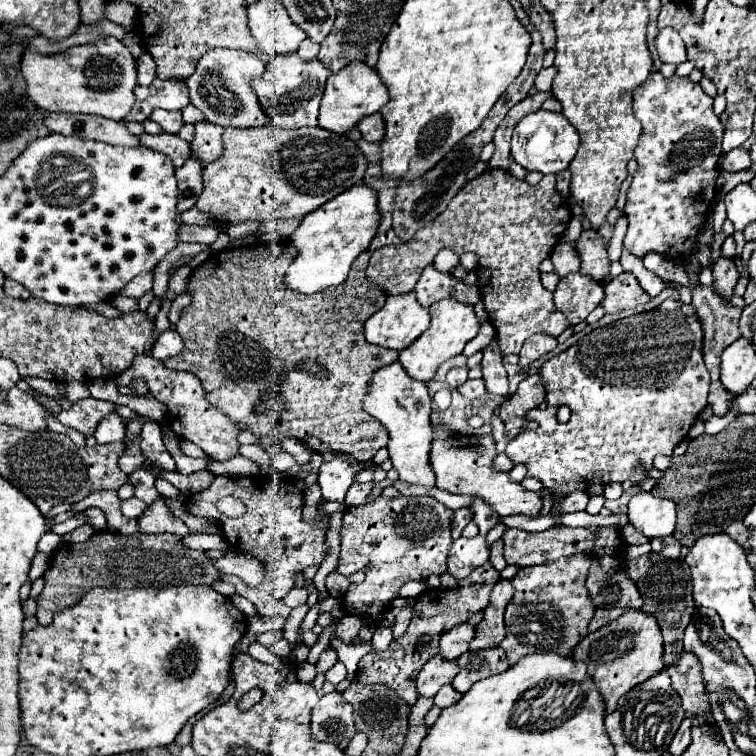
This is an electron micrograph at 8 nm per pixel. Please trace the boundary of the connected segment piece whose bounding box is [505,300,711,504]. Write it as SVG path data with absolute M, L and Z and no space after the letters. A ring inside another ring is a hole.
M665 300L655 310L617 320L585 334L585 338L569 350L547 360L539 374L547 390L547 408L527 412L527 418L537 420L539 428L535 432L523 430L509 442L505 452L515 464L525 464L529 476L545 484L555 496L555 504L569 492L587 490L595 482L645 482L645 474L653 468L653 458L657 454L673 456L673 448L687 438L691 424L707 404L711 382L703 364L703 328L695 308L675 300ZM559 406L569 406L573 412L567 424L557 420Z

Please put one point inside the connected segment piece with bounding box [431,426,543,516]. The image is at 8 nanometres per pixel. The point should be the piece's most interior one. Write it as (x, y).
(464, 466)

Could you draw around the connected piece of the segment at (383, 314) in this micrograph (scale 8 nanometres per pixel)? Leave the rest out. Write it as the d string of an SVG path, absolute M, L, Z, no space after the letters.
M415 292L387 296L385 306L365 322L369 344L405 350L429 328L429 310L417 304Z

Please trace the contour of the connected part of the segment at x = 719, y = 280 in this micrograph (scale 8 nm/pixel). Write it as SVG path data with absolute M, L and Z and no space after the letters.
M719 258L713 266L713 278L715 278L715 292L719 296L723 296L725 300L729 300L729 296L733 294L733 288L739 280L739 272L737 272L737 266L735 266L735 260L733 258Z

